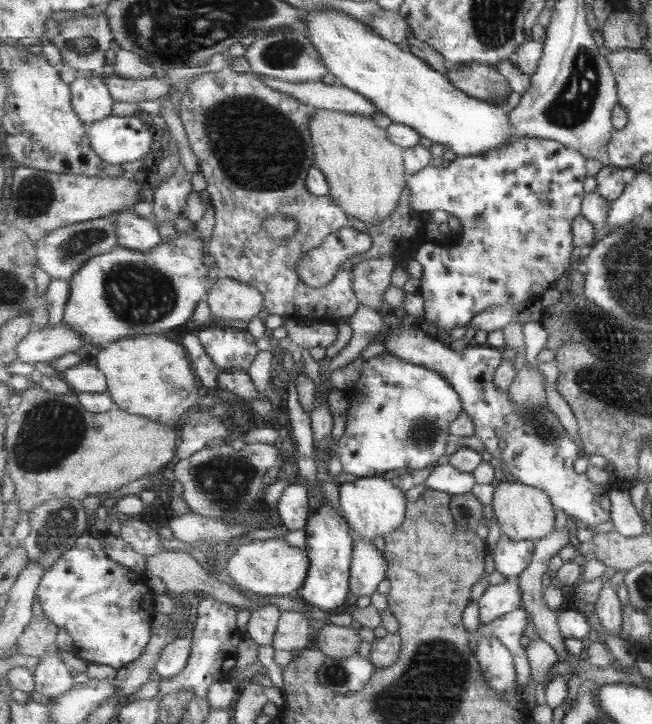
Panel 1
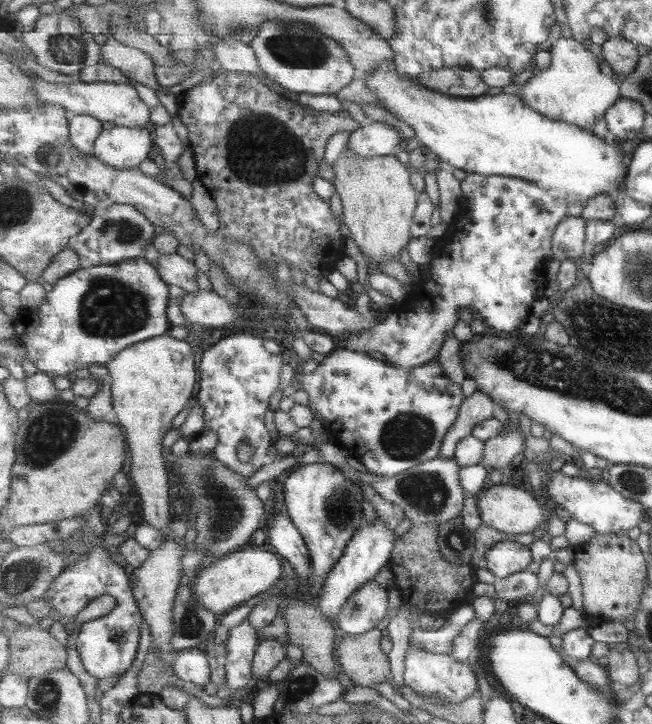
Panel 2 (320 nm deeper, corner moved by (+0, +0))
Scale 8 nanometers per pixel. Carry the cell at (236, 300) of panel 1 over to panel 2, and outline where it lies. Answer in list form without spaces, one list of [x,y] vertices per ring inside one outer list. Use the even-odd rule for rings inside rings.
[[[198,290],[186,293],[180,308],[188,325],[197,324],[207,328],[221,328],[239,316],[240,307],[233,309],[225,298],[215,291]]]

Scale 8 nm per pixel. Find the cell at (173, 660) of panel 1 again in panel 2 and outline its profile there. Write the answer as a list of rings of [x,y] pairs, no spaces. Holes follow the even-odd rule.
[[[202,647],[177,652],[173,668],[184,681],[193,682],[201,689],[212,682],[212,668]]]

